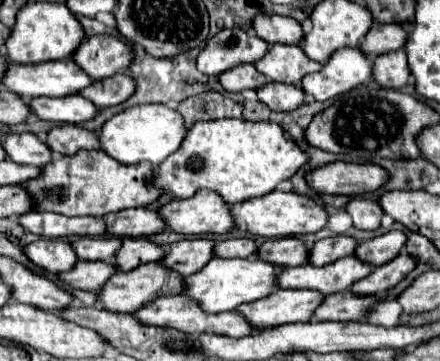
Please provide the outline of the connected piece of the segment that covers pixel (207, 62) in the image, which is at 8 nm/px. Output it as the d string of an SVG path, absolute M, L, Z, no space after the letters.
M238 27L222 29L214 35L198 55L198 69L204 75L220 75L242 63L254 65L268 53L270 45Z

